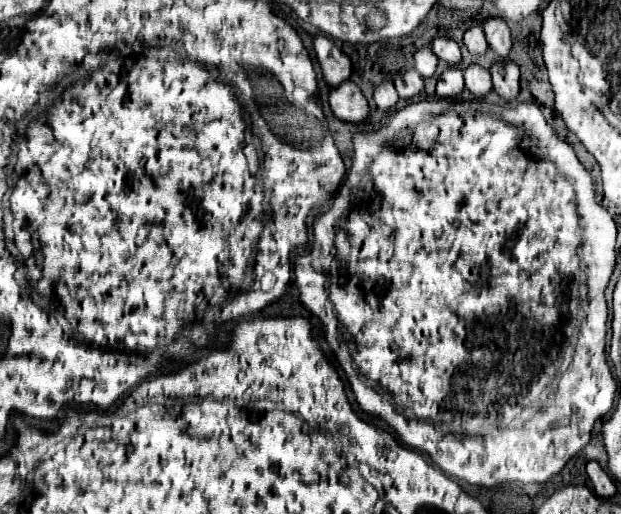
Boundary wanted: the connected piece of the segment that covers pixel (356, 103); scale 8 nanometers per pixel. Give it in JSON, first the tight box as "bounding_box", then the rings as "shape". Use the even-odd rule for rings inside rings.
{"bounding_box":[328,81,370,123],"shape":[[[346,81],[346,83],[340,83],[338,87],[332,87],[328,93],[328,103],[330,103],[332,113],[338,119],[350,121],[350,123],[364,121],[370,111],[362,91],[352,81]]]}

